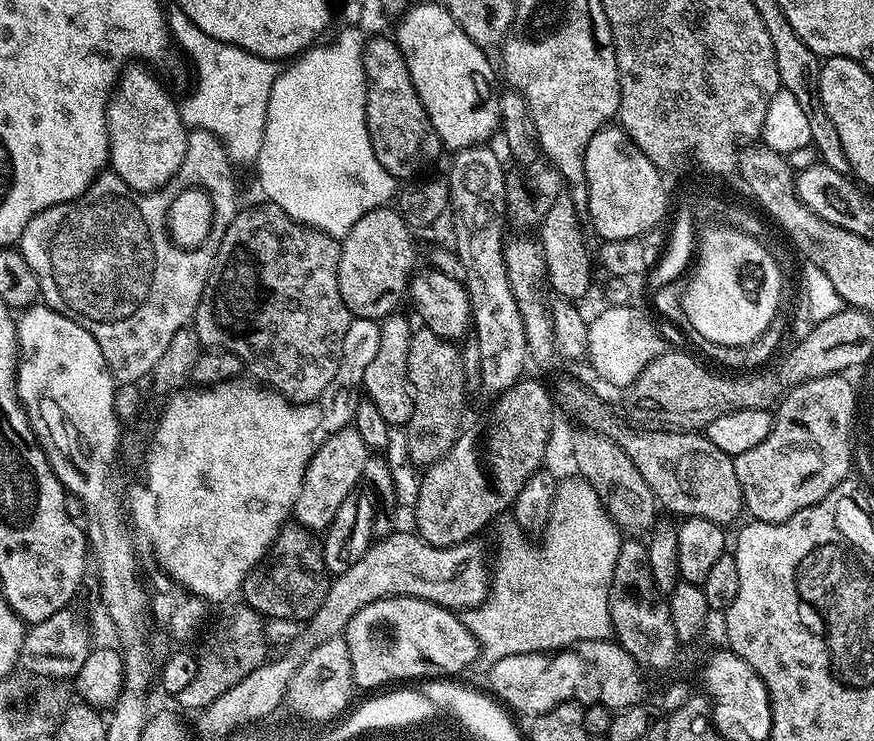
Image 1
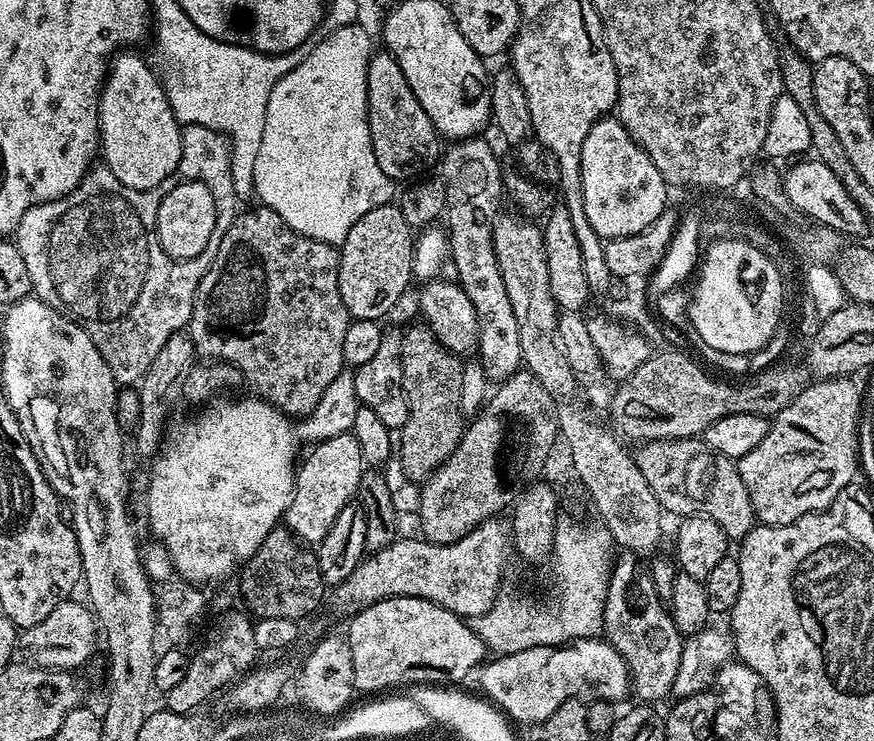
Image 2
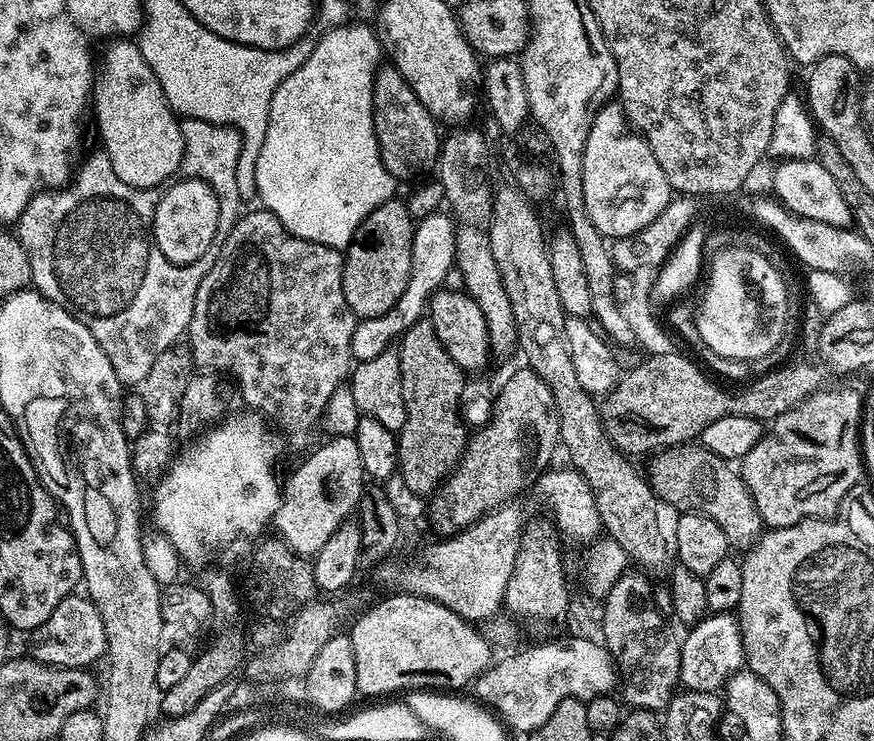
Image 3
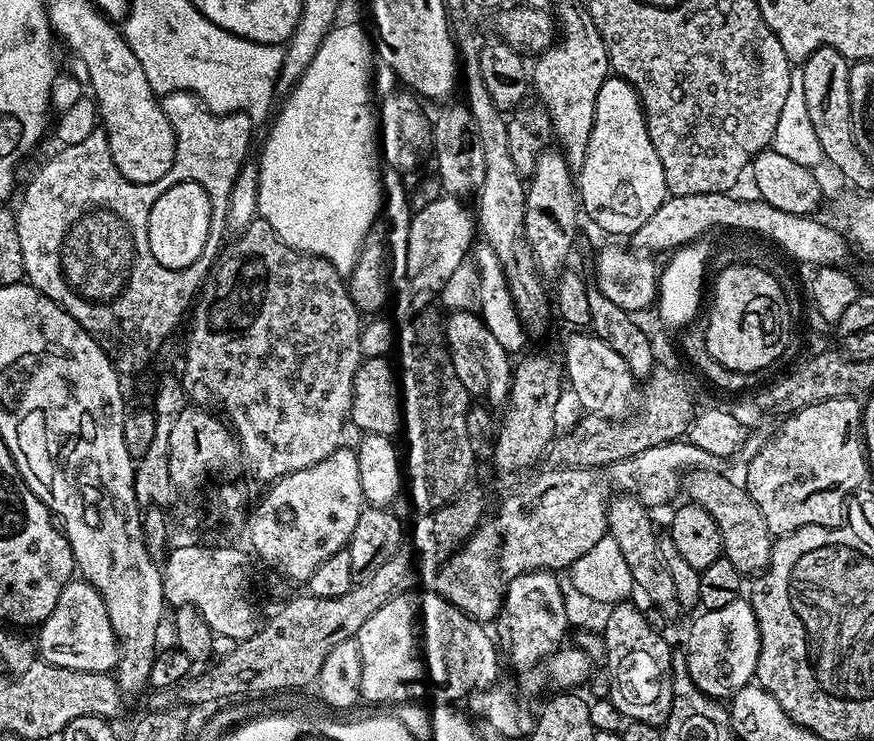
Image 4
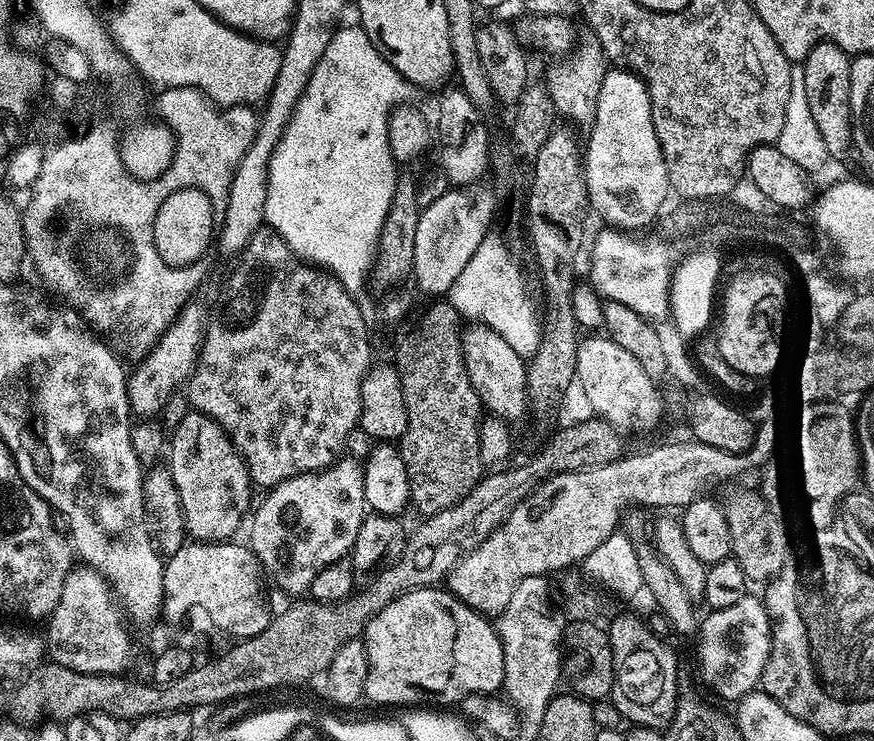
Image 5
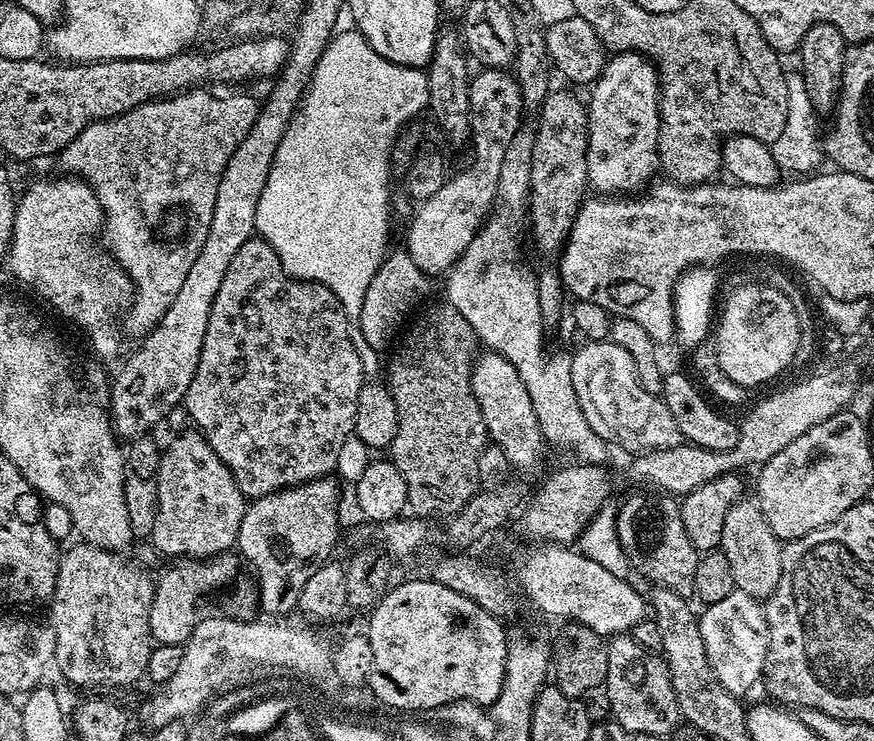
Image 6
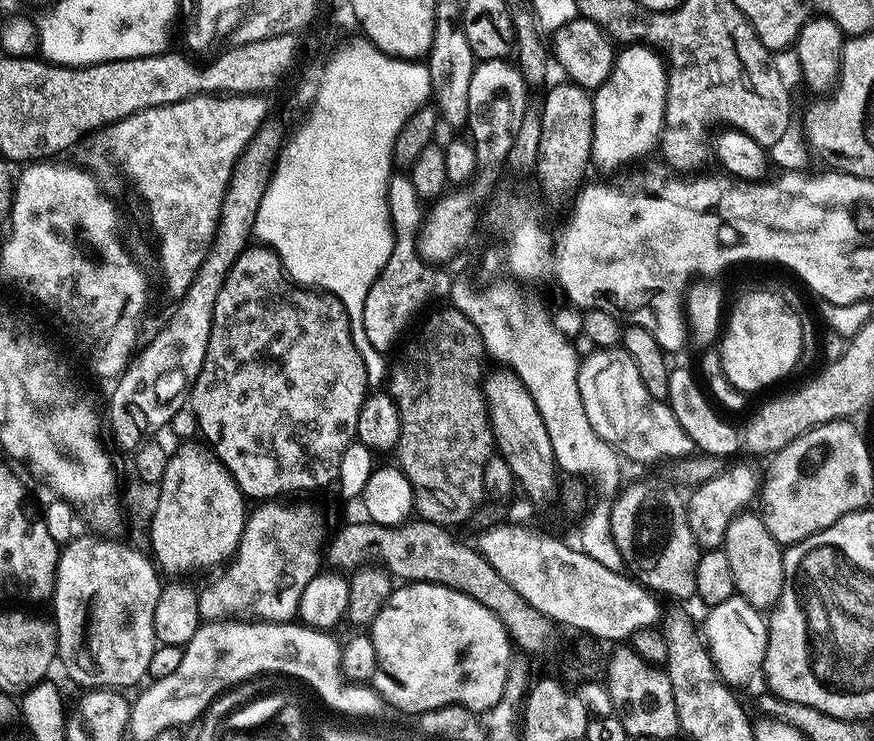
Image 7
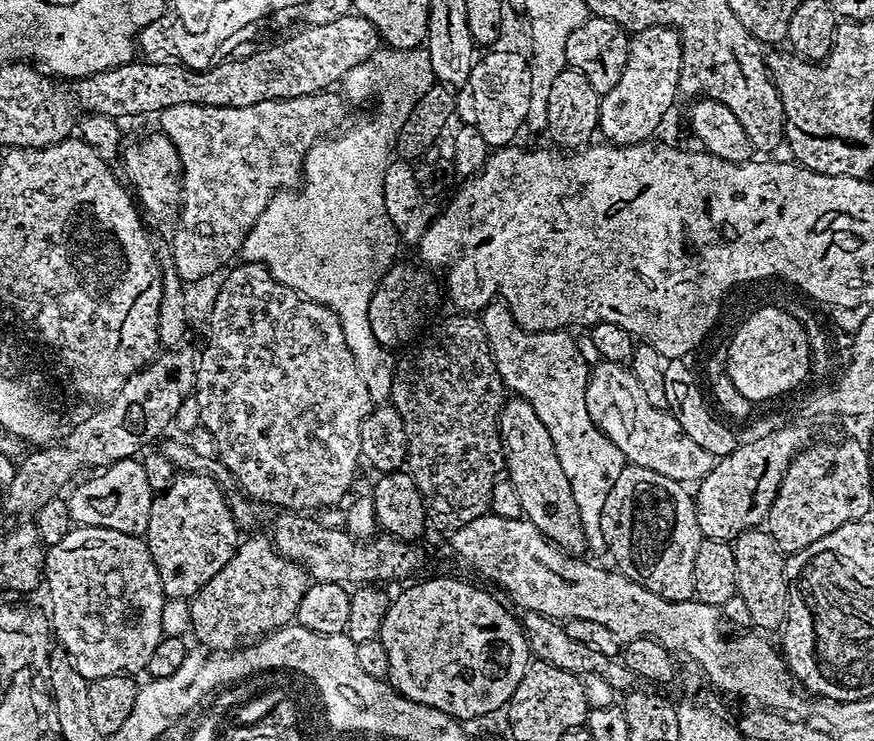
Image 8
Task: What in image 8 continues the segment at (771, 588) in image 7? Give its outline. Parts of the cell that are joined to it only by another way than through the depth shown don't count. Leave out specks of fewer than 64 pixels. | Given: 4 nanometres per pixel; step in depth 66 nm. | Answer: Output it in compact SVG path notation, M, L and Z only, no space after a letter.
M760 526L736 537L732 549L736 594L746 602L751 623L760 628L783 629L788 619L788 579L784 573L786 553L780 549L778 542L774 542L772 535Z

